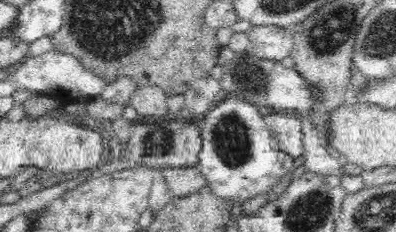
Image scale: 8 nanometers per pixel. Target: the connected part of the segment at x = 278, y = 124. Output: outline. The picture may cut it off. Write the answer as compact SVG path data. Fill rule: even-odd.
M266 111L267 124L278 139L282 151L298 158L304 152L301 119L284 111Z

